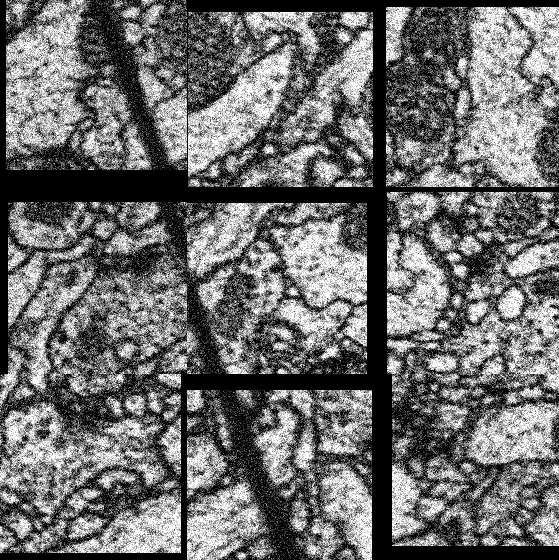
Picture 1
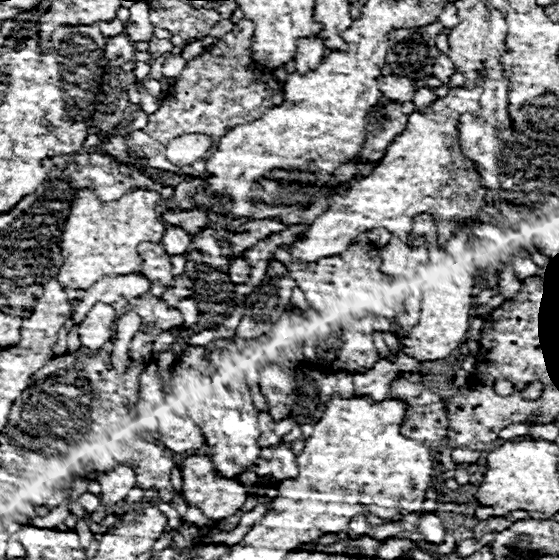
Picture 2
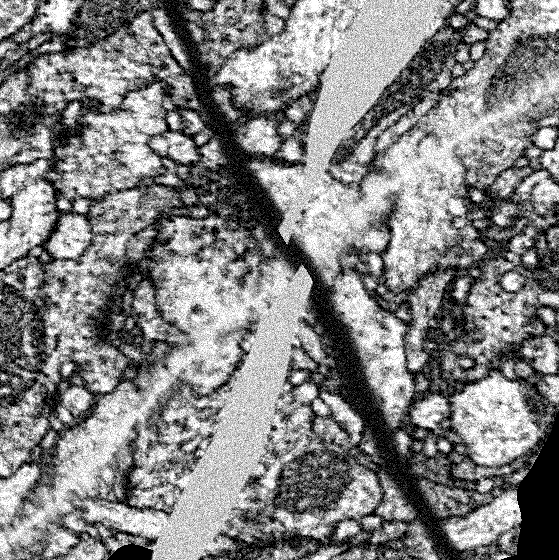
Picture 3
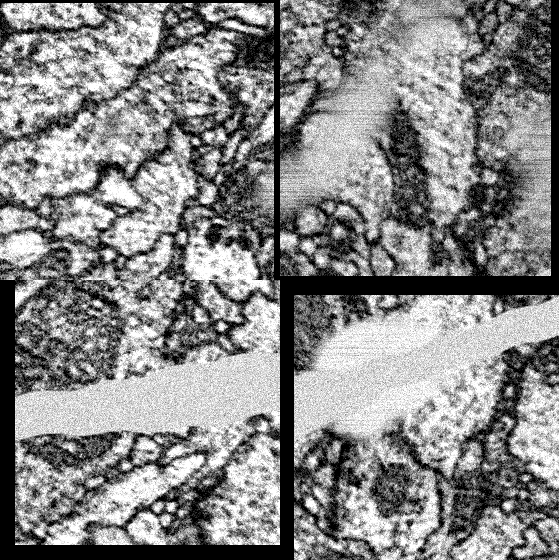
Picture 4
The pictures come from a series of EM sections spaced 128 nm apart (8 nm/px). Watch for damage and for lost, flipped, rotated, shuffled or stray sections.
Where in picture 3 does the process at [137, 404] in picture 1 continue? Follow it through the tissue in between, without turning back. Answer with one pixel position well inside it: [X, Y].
[77, 399]

